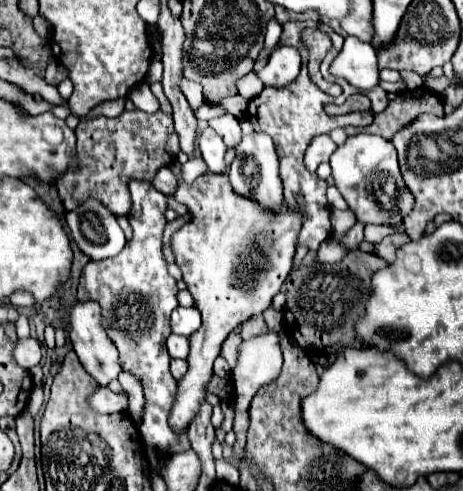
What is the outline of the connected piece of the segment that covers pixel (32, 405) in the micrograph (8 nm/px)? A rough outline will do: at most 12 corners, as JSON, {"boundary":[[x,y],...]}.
{"boundary":[[33,388],[26,407],[33,419],[43,403],[44,393]]}

